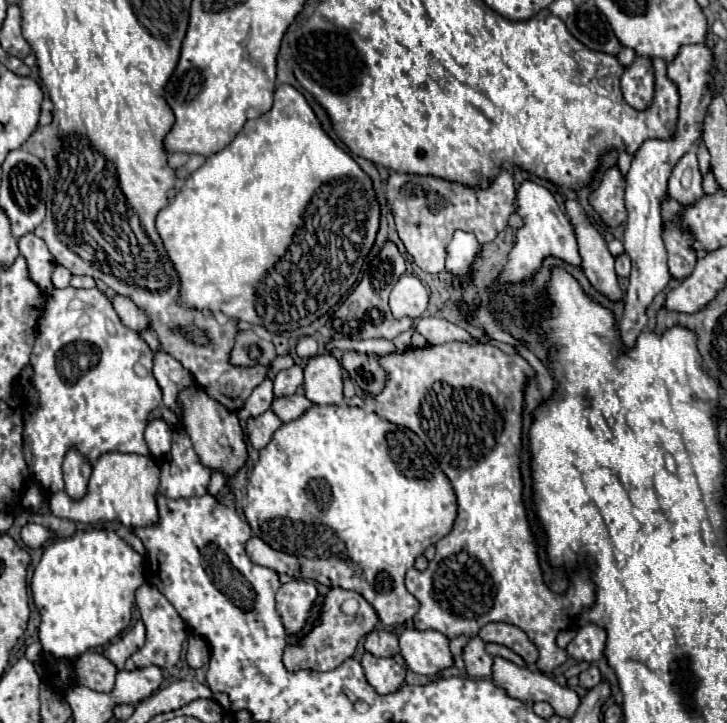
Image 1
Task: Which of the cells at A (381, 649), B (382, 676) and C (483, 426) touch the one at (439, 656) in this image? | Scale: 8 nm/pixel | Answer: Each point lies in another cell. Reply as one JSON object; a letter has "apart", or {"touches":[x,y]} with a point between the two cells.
{"A":{"touches":[398,645]},"B":{"touches":[404,665]},"C":{"touches":[435,631]}}

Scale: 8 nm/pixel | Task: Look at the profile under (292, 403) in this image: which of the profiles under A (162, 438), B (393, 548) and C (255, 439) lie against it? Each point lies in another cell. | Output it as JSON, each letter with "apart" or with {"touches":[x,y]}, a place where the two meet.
{"A":"apart","B":{"touches":[299,416]},"C":{"touches":[276,415]}}

